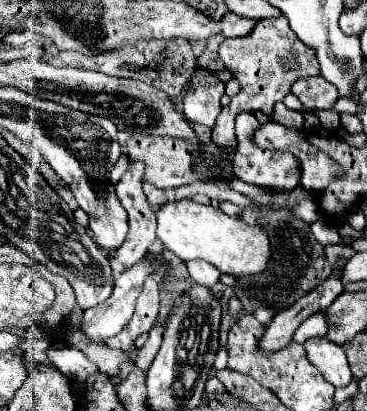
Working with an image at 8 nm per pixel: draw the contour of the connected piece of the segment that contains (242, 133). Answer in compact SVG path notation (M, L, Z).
M242 112L236 118L236 138L238 138L238 148L234 154L234 176L246 184L254 184L258 188L268 188L268 190L294 190L300 186L300 164L294 154L290 152L280 152L280 150L262 150L254 142L254 134L258 130L260 122L256 120L254 114Z

